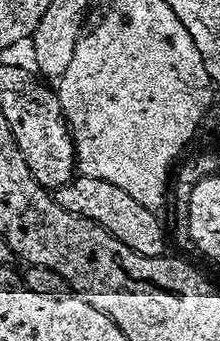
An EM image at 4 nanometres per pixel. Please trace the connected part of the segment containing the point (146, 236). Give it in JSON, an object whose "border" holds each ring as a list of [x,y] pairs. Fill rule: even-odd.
{"border":[[[75,175],[68,183],[53,190],[52,196],[55,203],[64,207],[64,211],[94,221],[104,231],[120,239],[124,247],[132,247],[132,251],[140,255],[160,257],[167,252],[168,229],[166,233],[161,219],[158,218],[159,214],[153,209],[144,207],[144,203],[136,203],[136,199],[128,195],[128,191],[116,187],[116,183],[108,183],[108,179]]]}

